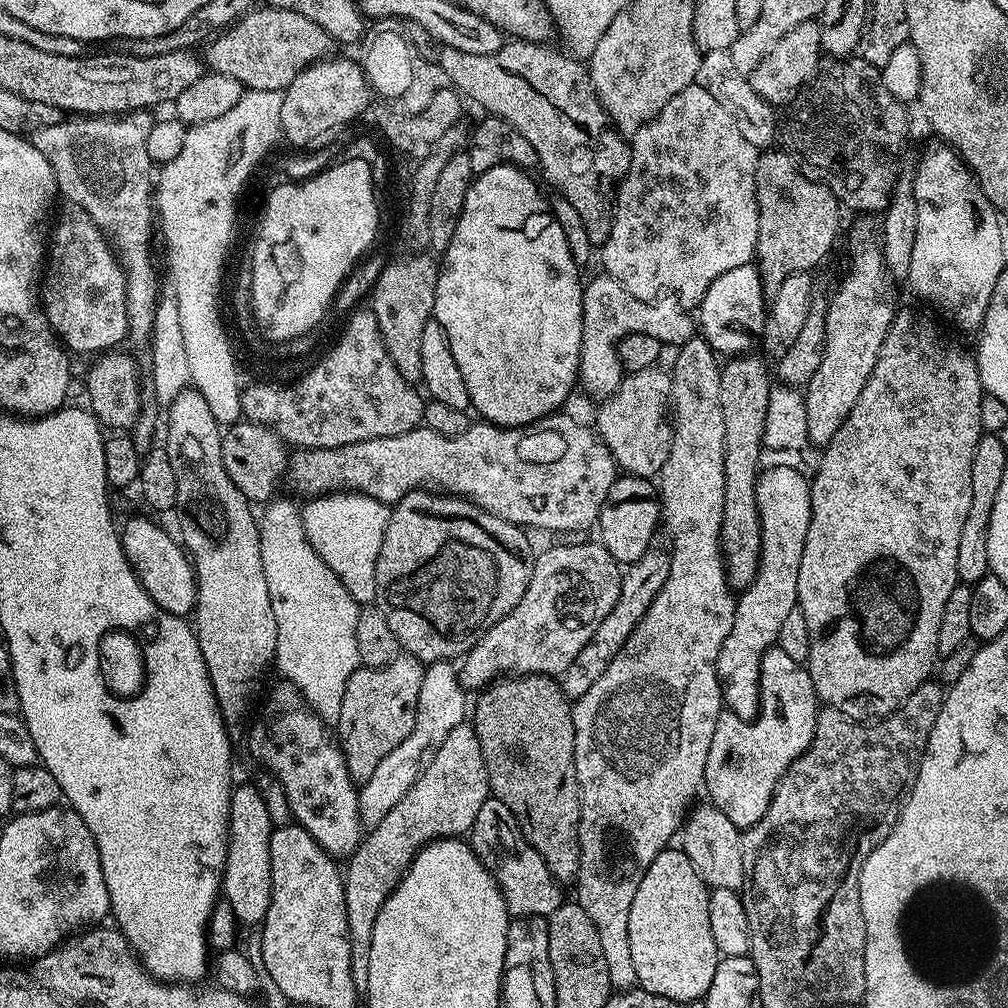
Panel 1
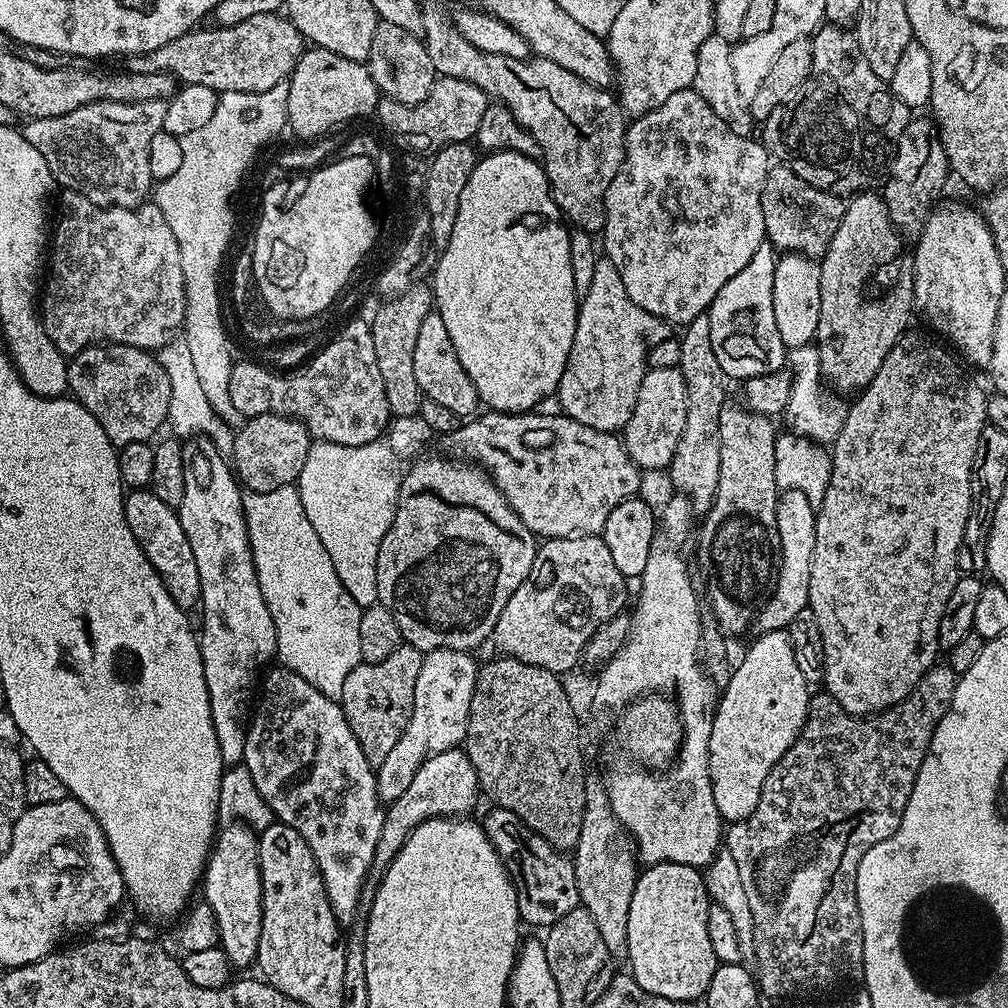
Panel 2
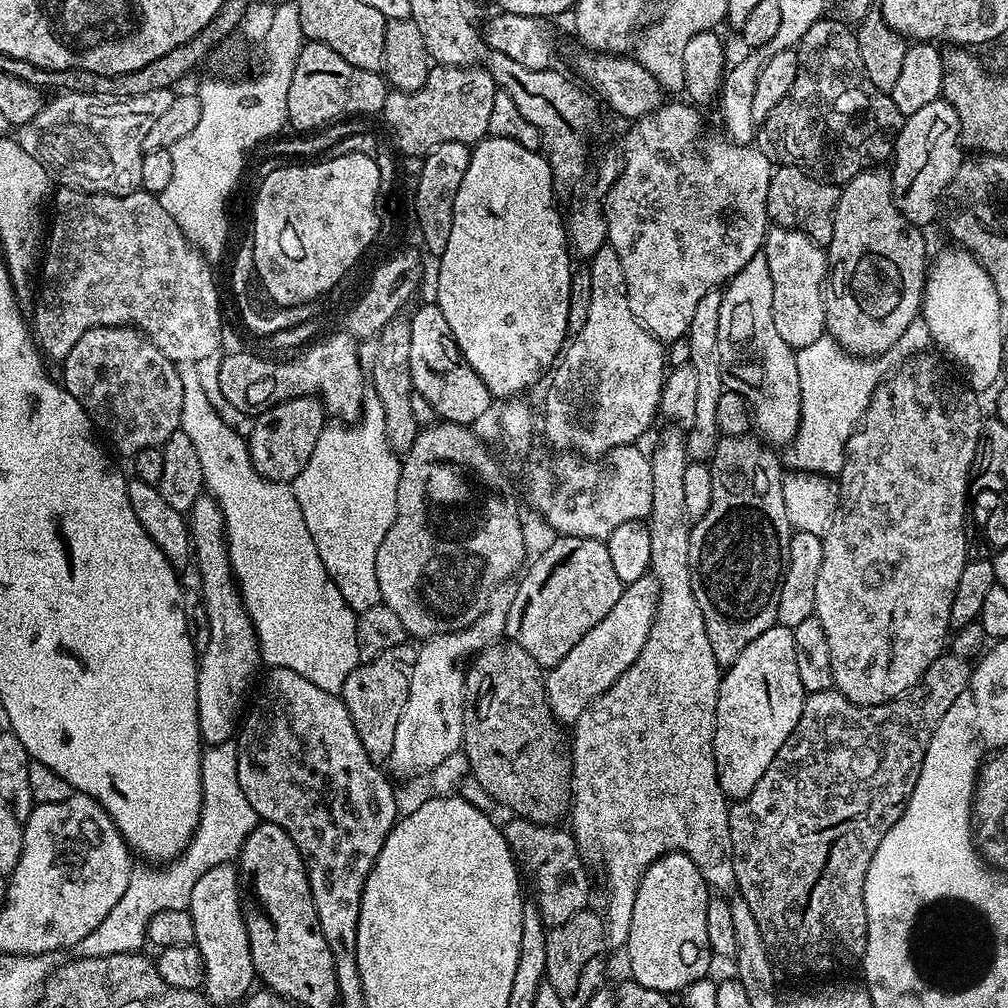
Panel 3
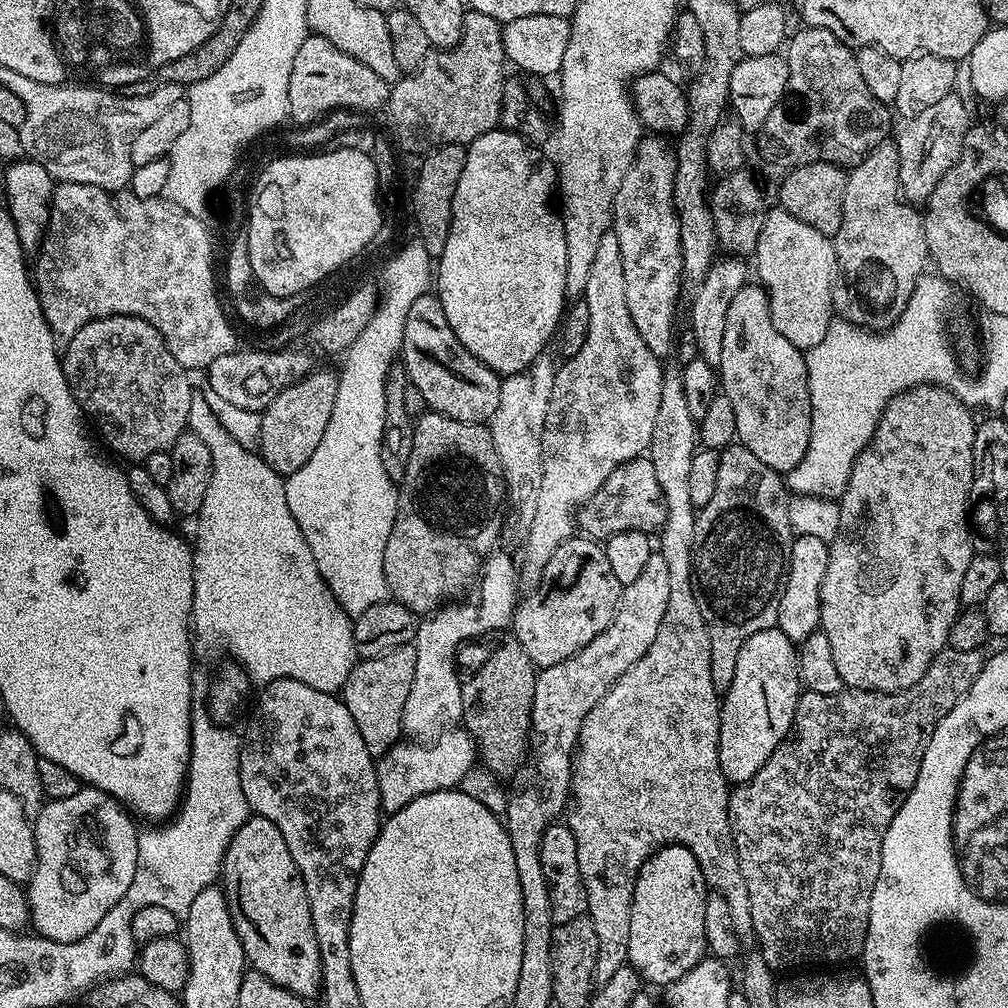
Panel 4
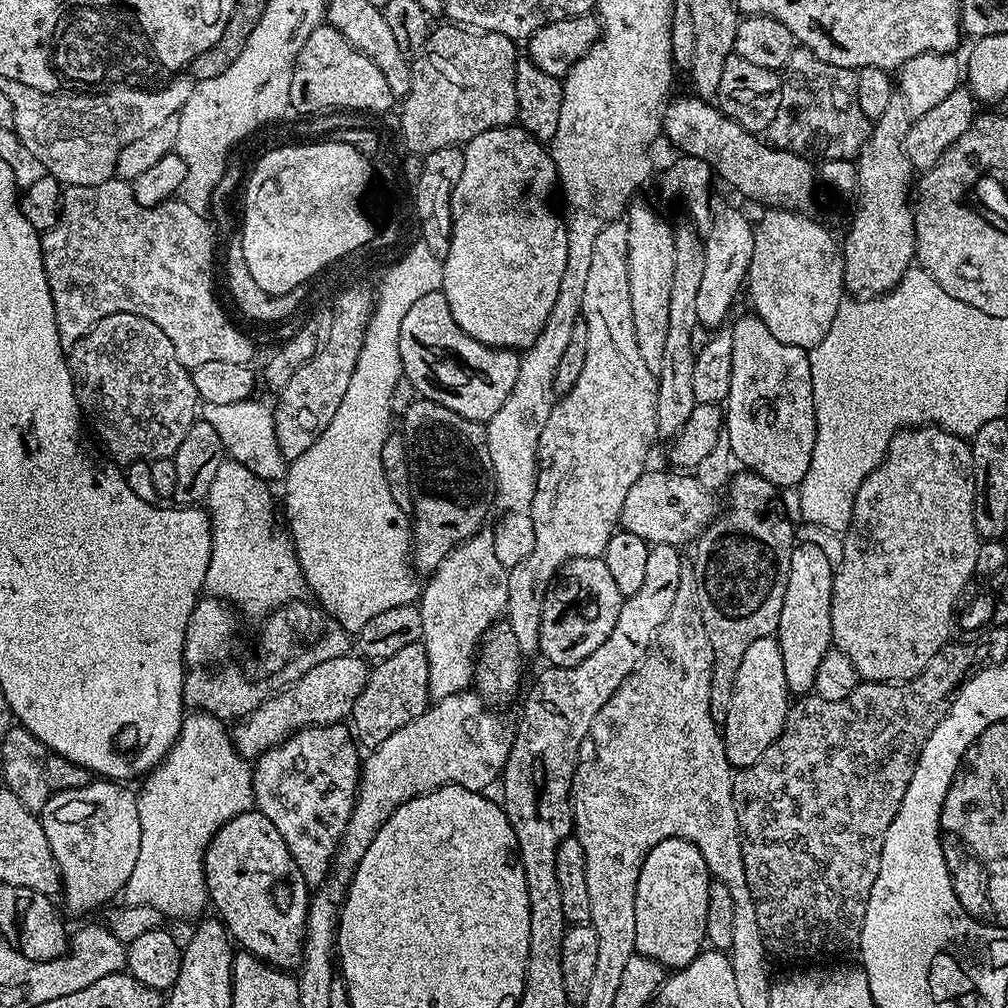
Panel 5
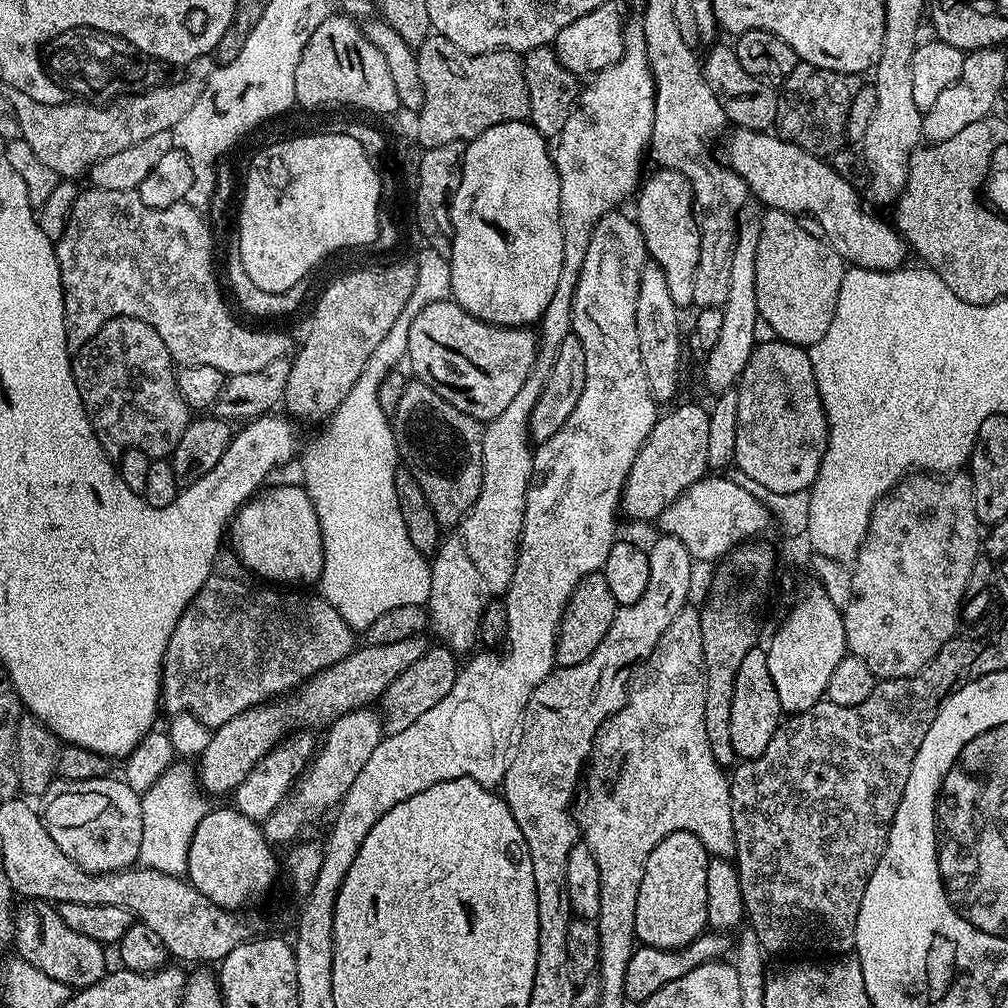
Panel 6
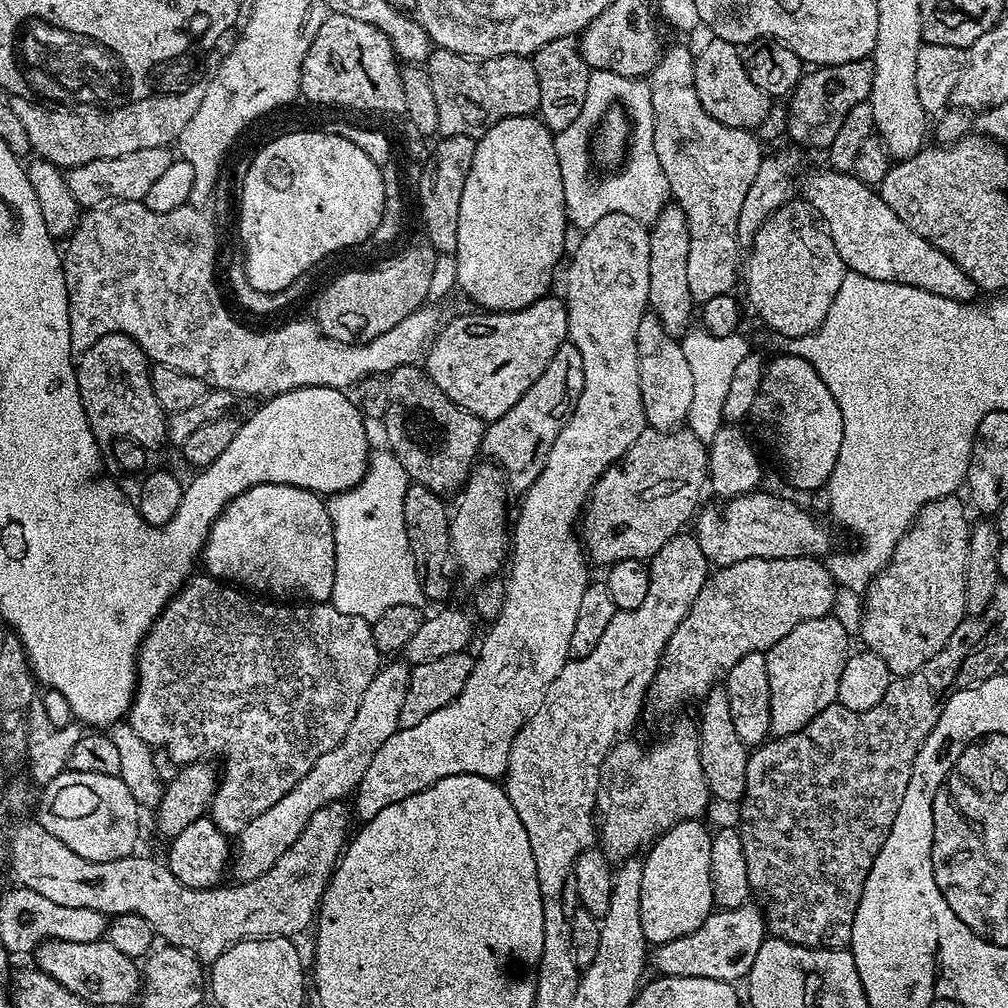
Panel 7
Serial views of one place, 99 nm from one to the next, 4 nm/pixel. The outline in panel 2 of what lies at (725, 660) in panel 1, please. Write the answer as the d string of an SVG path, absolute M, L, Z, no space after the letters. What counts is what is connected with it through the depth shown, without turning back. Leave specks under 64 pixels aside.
M787 489L781 491L778 496L778 538L780 539L780 567L776 570L776 587L772 595L764 602L755 621L754 628L757 633L782 632L788 629L794 617L802 614L802 610L808 607L810 598L810 562L814 558L814 534L816 533L817 509L808 501L806 494L798 490Z

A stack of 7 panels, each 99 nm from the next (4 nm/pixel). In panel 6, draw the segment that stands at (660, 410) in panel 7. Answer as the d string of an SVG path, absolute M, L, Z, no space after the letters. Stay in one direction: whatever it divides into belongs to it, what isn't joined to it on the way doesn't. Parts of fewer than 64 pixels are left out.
M645 263L638 286L638 310L636 325L638 326L638 350L642 354L642 370L646 370L646 382L650 386L650 394L657 402L675 401L676 387L680 384L680 316L674 298L670 298L670 290L666 286L666 278L658 265Z

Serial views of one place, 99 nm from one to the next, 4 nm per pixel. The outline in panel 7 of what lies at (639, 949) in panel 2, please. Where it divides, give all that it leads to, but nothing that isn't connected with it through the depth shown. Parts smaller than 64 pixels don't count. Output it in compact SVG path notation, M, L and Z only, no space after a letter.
M703 819L683 820L668 828L643 857L640 917L642 934L649 945L669 944L689 936L714 910L710 890L710 846L712 832Z

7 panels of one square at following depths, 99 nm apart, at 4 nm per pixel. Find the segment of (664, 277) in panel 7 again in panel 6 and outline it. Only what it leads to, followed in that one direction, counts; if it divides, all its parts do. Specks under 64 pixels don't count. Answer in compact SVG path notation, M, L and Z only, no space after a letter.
M660 168L652 177L639 185L634 219L642 230L644 245L651 263L658 265L666 278L670 298L674 298L677 309L691 309L694 305L694 274L698 274L700 257L700 225L692 203L692 193L680 192L682 177L673 168Z

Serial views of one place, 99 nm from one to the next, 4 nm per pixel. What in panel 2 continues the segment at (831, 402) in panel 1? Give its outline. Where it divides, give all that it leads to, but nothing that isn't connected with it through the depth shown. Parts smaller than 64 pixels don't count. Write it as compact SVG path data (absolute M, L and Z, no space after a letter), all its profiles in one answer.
M875 191L857 192L845 203L844 213L842 214L842 222L838 222L838 230L834 230L834 238L830 238L830 246L825 250L820 265L820 285L822 286L822 306L818 314L818 330L816 331L816 339L814 341L818 350L818 358L820 359L820 375L835 391L859 393L872 381L874 374L878 374L878 366L882 366L882 362L886 362L886 354L890 354L890 350L898 342L898 338L909 331L910 324L908 319L911 318L912 312L914 316L914 274L912 273L912 256L904 249L906 244L905 237L901 236L892 224L892 219L888 213L888 208L884 204L883 195L877 194Z

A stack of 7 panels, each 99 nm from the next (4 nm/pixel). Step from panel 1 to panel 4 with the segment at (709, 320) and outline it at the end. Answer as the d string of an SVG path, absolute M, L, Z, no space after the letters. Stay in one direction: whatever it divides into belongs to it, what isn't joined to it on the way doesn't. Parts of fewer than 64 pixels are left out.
M755 283L745 284L738 294L734 294L734 302L730 302L718 380L723 395L730 398L730 406L736 408L736 440L750 450L750 454L766 462L766 466L786 474L802 462L810 442L812 407L808 361L801 348L774 330L767 291Z

